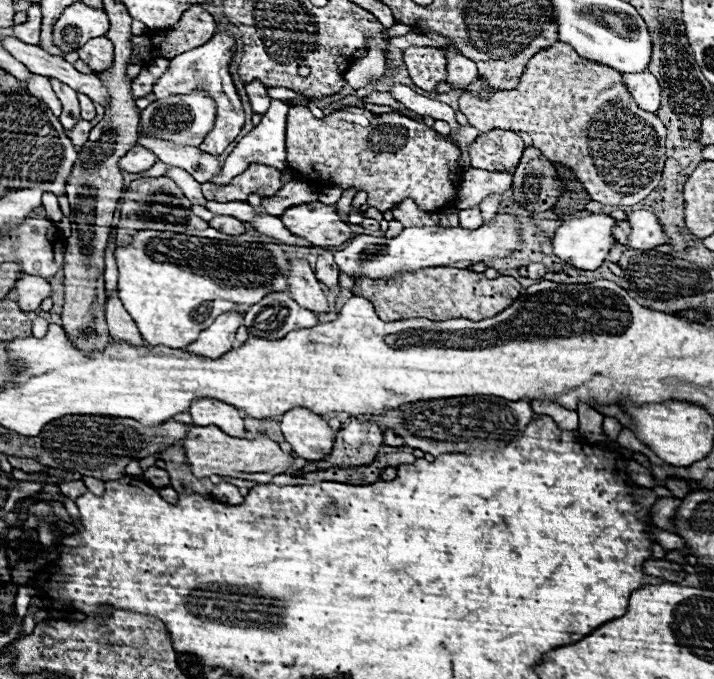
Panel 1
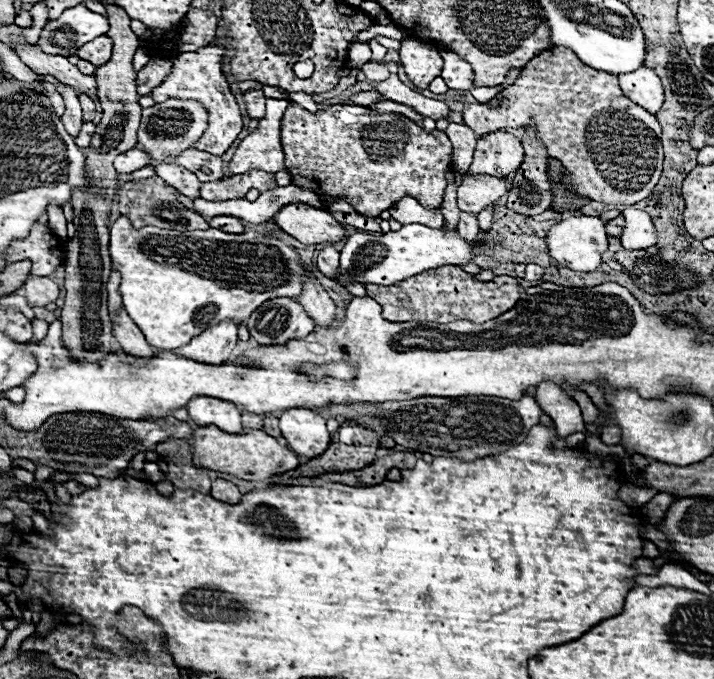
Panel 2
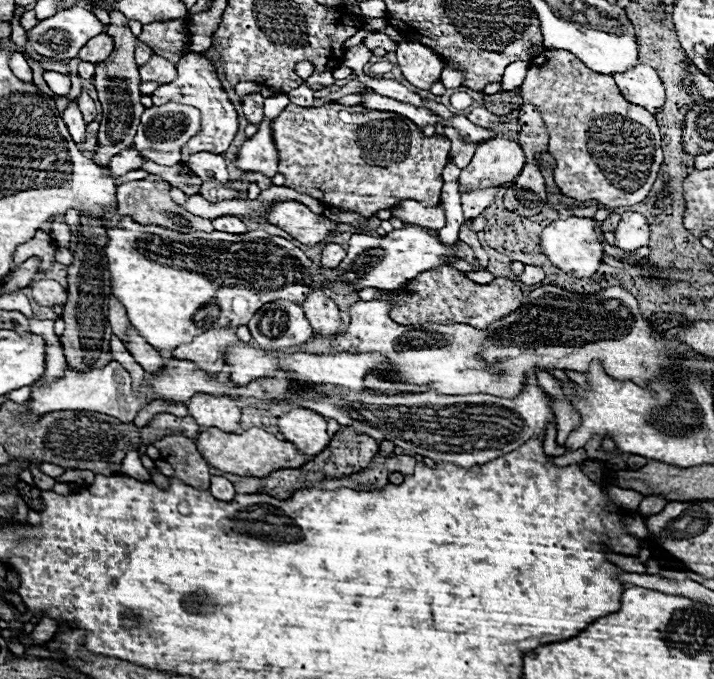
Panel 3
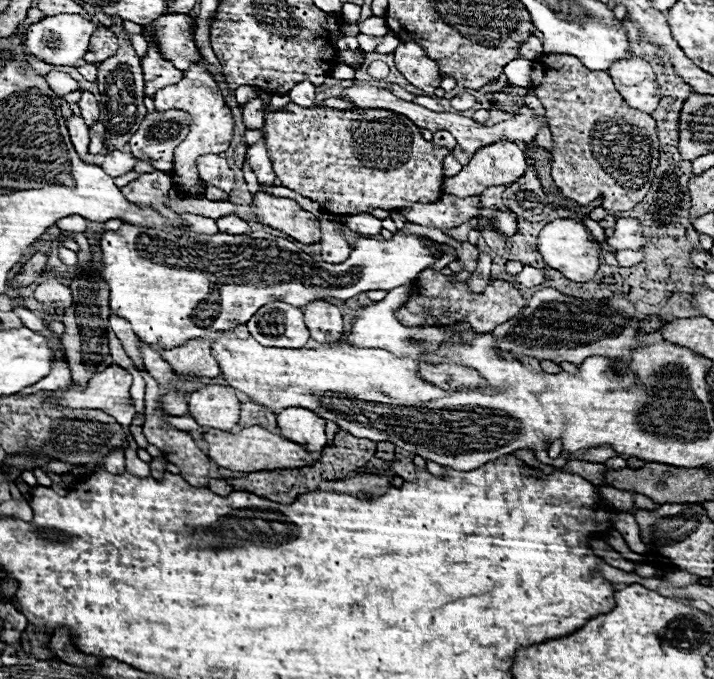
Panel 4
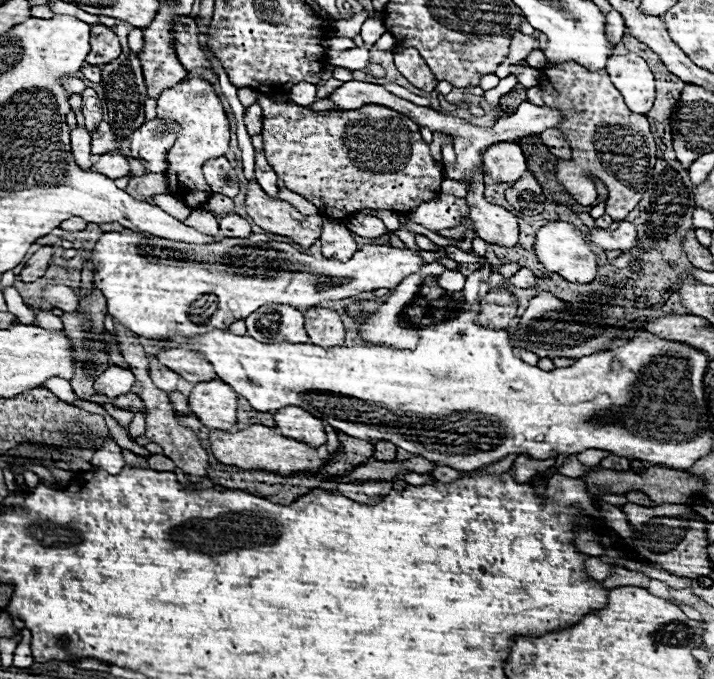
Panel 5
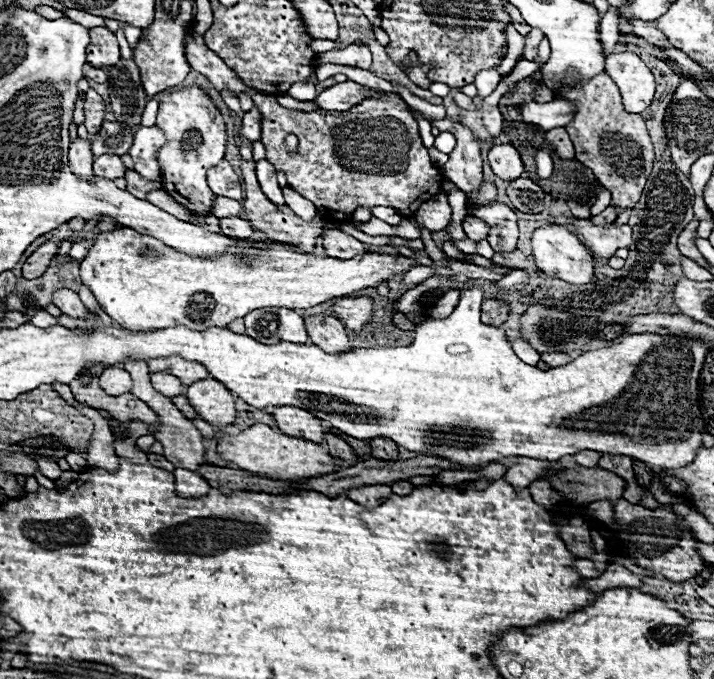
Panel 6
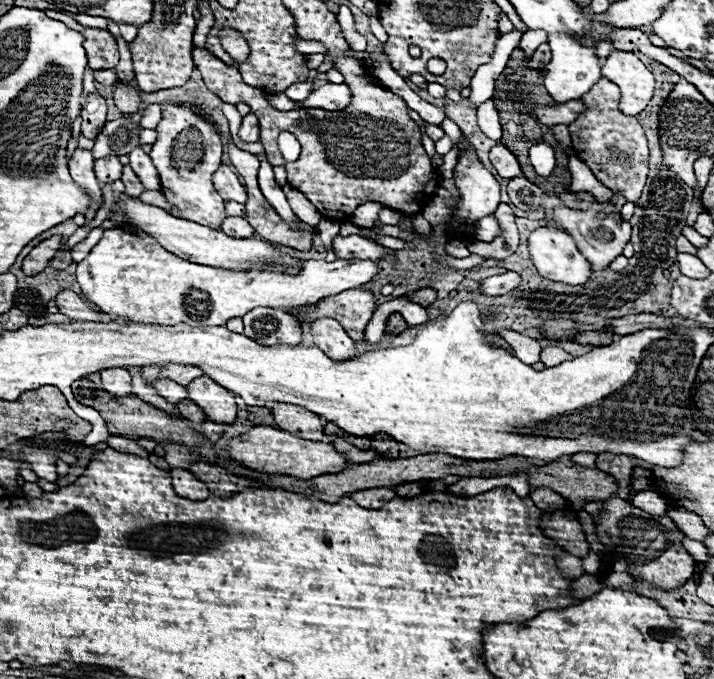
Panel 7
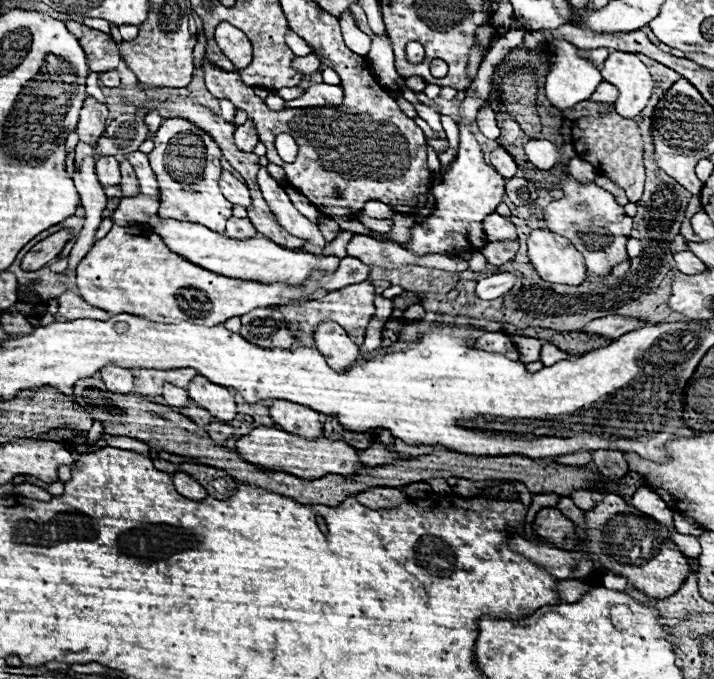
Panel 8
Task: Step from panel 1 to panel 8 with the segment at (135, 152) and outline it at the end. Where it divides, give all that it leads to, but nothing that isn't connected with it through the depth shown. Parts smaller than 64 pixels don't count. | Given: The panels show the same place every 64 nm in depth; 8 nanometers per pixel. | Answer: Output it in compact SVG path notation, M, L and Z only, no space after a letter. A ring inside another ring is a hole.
M102 156L96 160L96 176L102 186L120 184L120 162L114 156Z

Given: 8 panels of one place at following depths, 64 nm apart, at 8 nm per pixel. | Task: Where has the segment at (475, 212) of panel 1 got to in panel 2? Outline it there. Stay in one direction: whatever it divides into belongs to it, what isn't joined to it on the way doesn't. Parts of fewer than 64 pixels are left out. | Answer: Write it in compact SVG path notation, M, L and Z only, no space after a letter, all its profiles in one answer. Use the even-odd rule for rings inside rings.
M460 212L460 222L458 222L458 230L466 240L474 240L476 232L478 232L478 218L472 212Z

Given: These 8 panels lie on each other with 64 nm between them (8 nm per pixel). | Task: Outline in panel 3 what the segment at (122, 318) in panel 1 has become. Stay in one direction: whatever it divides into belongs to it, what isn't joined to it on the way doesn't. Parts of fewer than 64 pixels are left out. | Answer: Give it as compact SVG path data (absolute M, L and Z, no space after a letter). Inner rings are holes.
M128 326L126 332L126 344L128 352L134 356L134 360L146 370L146 372L156 372L160 370L160 366L164 366L164 358L160 356L160 352L156 352L138 332L134 326Z

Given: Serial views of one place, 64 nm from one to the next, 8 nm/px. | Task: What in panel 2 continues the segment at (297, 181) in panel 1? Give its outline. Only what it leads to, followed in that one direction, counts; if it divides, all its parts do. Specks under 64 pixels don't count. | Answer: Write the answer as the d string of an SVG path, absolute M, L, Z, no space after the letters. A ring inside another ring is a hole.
M278 186L270 192L260 194L260 198L256 202L248 202L248 200L226 200L226 202L208 202L208 200L194 200L194 208L206 216L224 216L224 214L232 214L240 220L252 222L252 224L262 224L266 220L272 220L278 212L280 206L288 206L292 202L304 202L308 206L314 208L324 208L320 196L312 194L310 190L304 190L300 186Z

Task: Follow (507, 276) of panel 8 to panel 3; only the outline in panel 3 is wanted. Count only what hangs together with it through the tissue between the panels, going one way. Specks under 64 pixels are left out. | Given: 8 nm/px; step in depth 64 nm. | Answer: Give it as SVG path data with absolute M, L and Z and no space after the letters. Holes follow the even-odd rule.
M526 266L522 276L520 276L520 282L524 284L540 284L544 280L544 270L540 266Z

